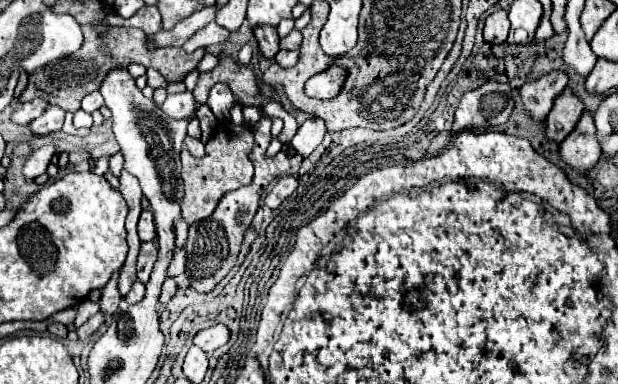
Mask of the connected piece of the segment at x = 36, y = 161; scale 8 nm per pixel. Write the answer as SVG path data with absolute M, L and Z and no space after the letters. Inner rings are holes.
M45 144L41 148L37 148L23 164L21 172L27 180L35 180L39 174L43 174L51 162L51 156L57 152L57 148L53 144Z

